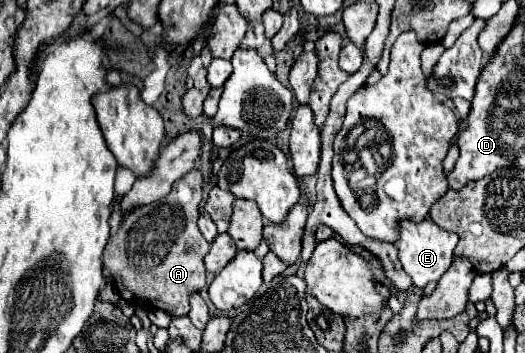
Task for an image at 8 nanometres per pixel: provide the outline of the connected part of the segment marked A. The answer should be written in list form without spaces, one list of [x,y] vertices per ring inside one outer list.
[[[191,169],[173,183],[171,193],[151,205],[129,209],[117,233],[105,247],[103,263],[119,295],[143,309],[161,309],[173,319],[189,313],[189,297],[205,287],[205,255],[209,243],[197,227],[199,203],[203,199],[203,173]]]

